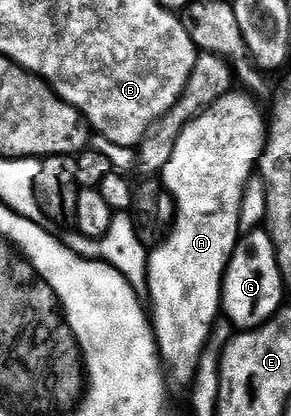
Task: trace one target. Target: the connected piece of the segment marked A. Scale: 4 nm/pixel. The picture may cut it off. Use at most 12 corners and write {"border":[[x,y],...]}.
{"border":[[232,90],[162,171],[174,230],[151,249],[159,353],[191,377],[260,158],[265,113]]}

